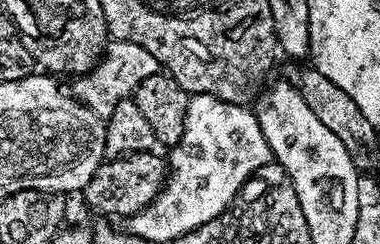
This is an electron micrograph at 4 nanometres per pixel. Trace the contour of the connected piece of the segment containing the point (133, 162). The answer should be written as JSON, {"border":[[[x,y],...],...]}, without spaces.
{"border":[[[143,152],[114,156],[103,161],[100,168],[84,187],[86,202],[98,214],[123,214],[129,216],[150,205],[168,181],[168,162],[158,152]]]}

